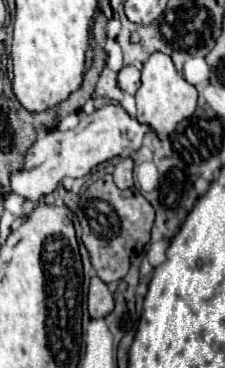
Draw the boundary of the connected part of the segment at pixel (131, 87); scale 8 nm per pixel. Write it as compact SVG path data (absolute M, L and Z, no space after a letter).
M135 66L121 68L117 74L117 86L127 94L135 94L139 88L139 70Z

